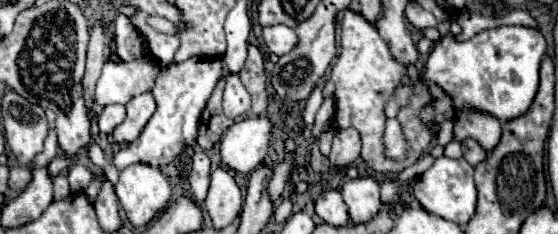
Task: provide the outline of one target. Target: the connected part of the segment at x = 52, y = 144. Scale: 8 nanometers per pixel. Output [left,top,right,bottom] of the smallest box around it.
[32,130,58,168]

